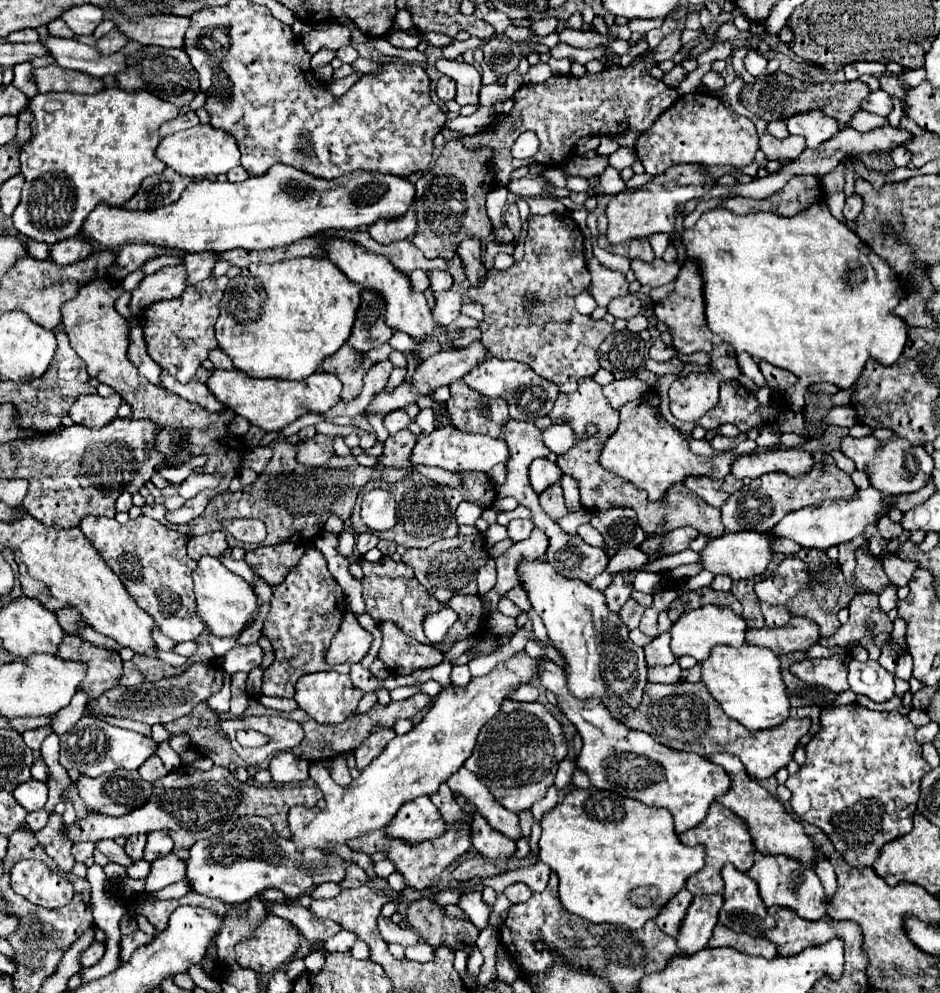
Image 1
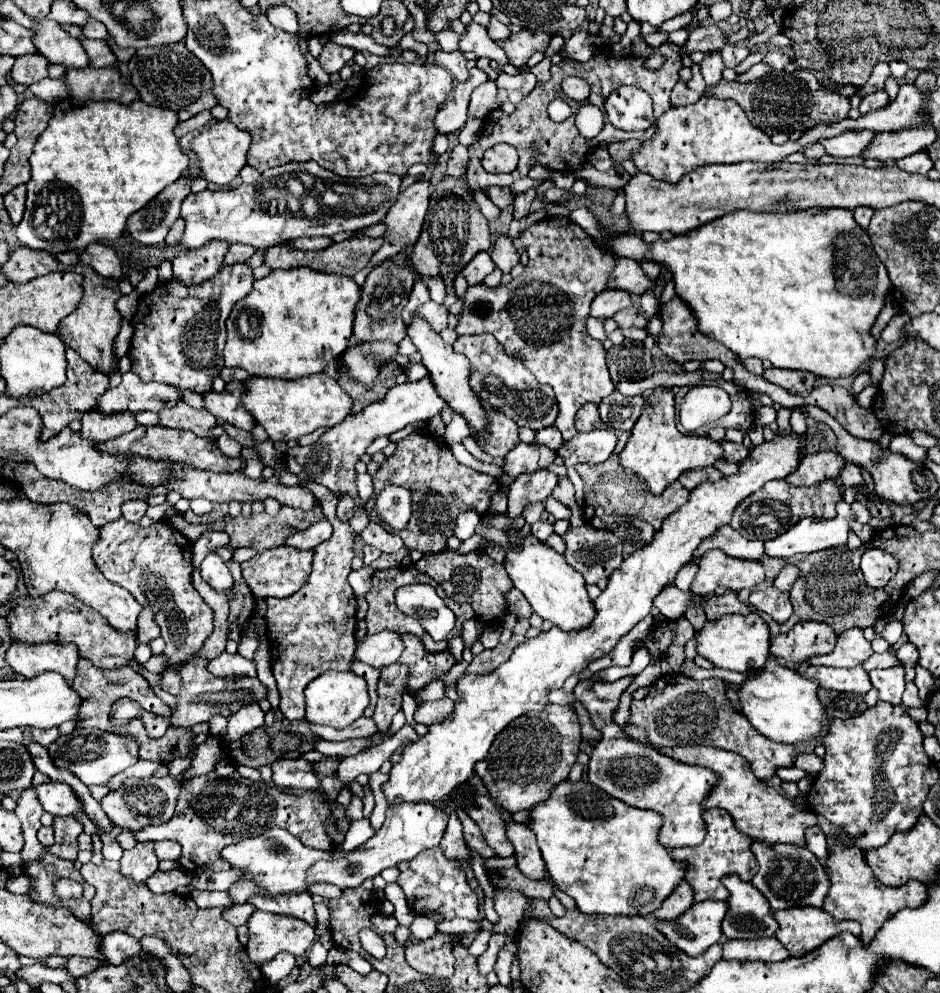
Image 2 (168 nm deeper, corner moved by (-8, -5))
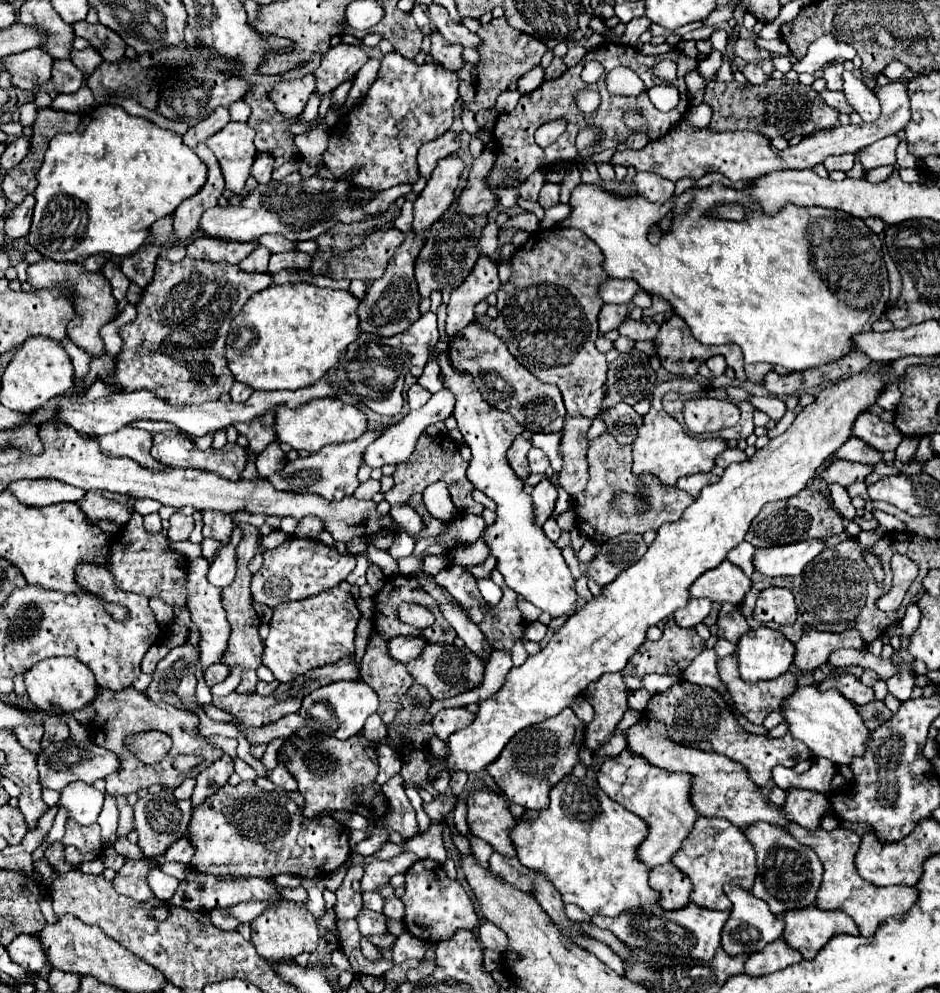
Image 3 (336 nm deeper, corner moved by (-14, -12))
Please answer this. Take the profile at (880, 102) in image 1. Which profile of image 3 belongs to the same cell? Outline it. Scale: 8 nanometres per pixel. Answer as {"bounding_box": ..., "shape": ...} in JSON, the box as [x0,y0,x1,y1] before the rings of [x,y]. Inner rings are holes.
{"bounding_box":[843,71,881,123],"shape":[[[851,71],[843,73],[843,95],[865,123],[873,123],[875,119],[879,119],[881,105],[873,91],[865,85],[865,81],[859,79],[859,75]]]}

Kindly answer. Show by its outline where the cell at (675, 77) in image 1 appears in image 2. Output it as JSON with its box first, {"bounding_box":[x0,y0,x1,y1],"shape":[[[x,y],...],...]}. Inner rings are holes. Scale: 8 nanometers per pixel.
{"bounding_box":[687,64,705,94],"shape":[[[695,64],[693,76],[691,76],[691,80],[687,82],[687,88],[691,88],[691,90],[703,94],[703,90],[705,90],[705,80],[703,80],[703,76],[701,76],[701,72],[699,72],[699,64]]]}

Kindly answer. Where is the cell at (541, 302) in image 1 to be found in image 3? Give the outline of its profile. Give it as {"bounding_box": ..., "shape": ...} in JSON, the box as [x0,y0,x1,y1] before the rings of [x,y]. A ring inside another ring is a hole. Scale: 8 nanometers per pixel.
{"bounding_box":[475,229,607,419],"shape":[[[539,229],[527,239],[521,249],[513,253],[507,263],[511,265],[511,277],[507,283],[501,283],[497,291],[497,319],[489,319],[485,315],[475,321],[481,323],[485,329],[493,331],[503,343],[507,343],[511,355],[537,379],[541,379],[543,383],[559,385],[569,415],[583,415],[595,419],[603,405],[603,383],[607,379],[605,355],[595,347],[595,339],[599,337],[597,315],[603,307],[597,289],[601,281],[607,279],[607,273],[601,267],[603,255],[599,247],[579,229]]]}

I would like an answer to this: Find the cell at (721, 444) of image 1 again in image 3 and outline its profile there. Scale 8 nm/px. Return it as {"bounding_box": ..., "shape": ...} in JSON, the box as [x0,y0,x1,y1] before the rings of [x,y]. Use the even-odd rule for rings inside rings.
{"bounding_box":[715,447,747,467],"shape":[[[737,447],[737,449],[725,449],[725,451],[715,459],[715,463],[717,463],[719,467],[729,467],[731,463],[743,463],[743,461],[747,461],[747,455],[745,455],[745,451],[741,451],[739,447]]]}

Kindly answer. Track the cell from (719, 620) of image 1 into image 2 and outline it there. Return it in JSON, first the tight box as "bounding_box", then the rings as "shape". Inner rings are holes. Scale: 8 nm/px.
{"bounding_box":[695,612,769,672],"shape":[[[751,612],[747,616],[721,616],[717,622],[705,622],[701,630],[695,632],[695,650],[699,656],[707,658],[713,666],[725,668],[725,670],[737,670],[745,672],[749,668],[749,660],[753,660],[755,668],[761,668],[769,656],[769,628],[765,620]]]}

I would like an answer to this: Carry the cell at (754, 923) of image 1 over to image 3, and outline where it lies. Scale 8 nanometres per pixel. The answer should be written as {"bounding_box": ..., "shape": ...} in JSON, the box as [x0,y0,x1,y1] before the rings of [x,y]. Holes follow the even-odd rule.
{"bounding_box":[721,883,785,957],"shape":[[[727,883],[723,889],[725,889],[725,895],[729,897],[729,901],[733,903],[731,915],[729,915],[729,919],[727,919],[727,923],[725,923],[723,931],[721,931],[721,947],[723,947],[723,951],[727,955],[733,955],[735,957],[735,955],[743,955],[743,953],[745,955],[757,953],[767,943],[773,943],[775,939],[781,937],[785,923],[769,911],[767,903],[763,903],[761,899],[757,899],[749,891],[745,891],[741,887],[735,887],[731,883]]]}

